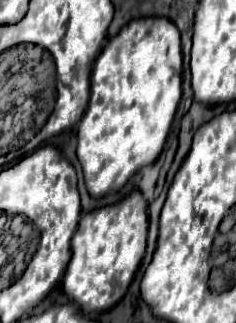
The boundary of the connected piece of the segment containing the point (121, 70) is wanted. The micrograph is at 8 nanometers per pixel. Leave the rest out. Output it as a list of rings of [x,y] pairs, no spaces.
[[[166,17],[134,19],[112,37],[98,55],[92,71],[90,105],[79,122],[77,158],[84,169],[86,189],[92,197],[120,191],[142,167],[152,165],[164,149],[182,97],[182,49],[176,25]]]

